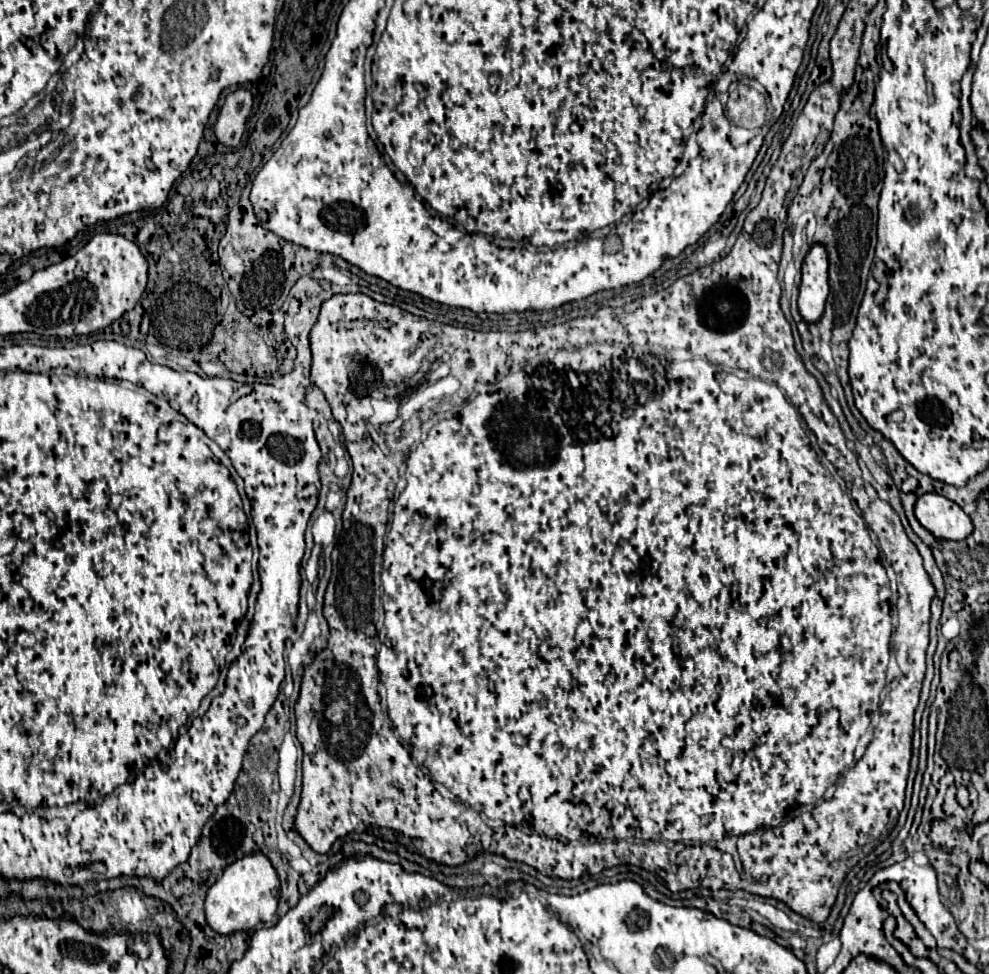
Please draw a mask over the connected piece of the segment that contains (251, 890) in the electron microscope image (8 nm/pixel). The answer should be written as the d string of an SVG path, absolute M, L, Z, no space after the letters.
M262 850L250 852L248 856L226 866L222 876L208 888L204 902L206 922L212 930L226 936L238 930L246 932L260 922L272 922L276 918L278 892L280 892L280 880L270 860L262 854Z

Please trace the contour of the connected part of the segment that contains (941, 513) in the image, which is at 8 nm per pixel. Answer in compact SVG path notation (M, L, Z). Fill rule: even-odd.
M928 492L916 500L914 506L918 522L942 540L964 540L972 534L972 520L952 500Z

